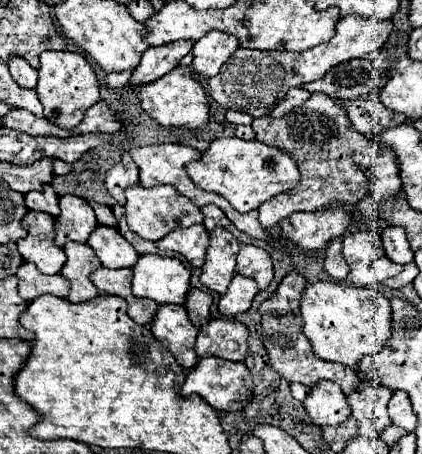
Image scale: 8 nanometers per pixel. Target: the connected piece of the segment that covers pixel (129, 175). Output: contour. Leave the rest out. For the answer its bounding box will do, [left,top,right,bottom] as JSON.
[104,165,138,205]

